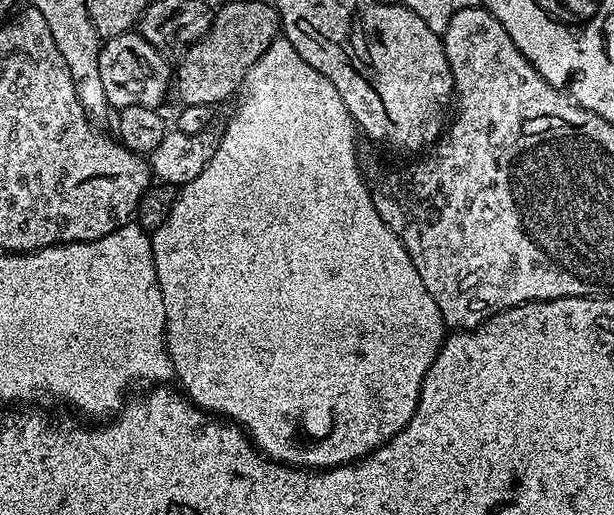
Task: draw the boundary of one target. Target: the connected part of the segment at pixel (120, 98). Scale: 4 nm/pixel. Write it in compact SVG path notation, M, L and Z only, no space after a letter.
M139 32L120 34L102 41L99 52L99 77L107 92L110 107L151 106L160 107L165 93L171 90L171 62L157 47L151 45Z

